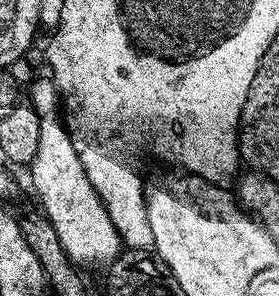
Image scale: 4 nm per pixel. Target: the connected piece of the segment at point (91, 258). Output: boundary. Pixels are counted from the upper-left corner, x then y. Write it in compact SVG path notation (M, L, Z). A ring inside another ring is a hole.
M53 80L32 82L28 103L36 111L36 119L40 119L40 147L36 151L32 172L34 172L34 189L38 192L39 199L42 200L41 212L45 213L47 219L52 223L52 227L60 239L60 247L71 262L82 266L94 265L97 261L103 261L103 263L113 261L120 252L120 238L108 211L104 207L101 195L92 187L88 175L76 155L69 128L60 116L60 94Z

